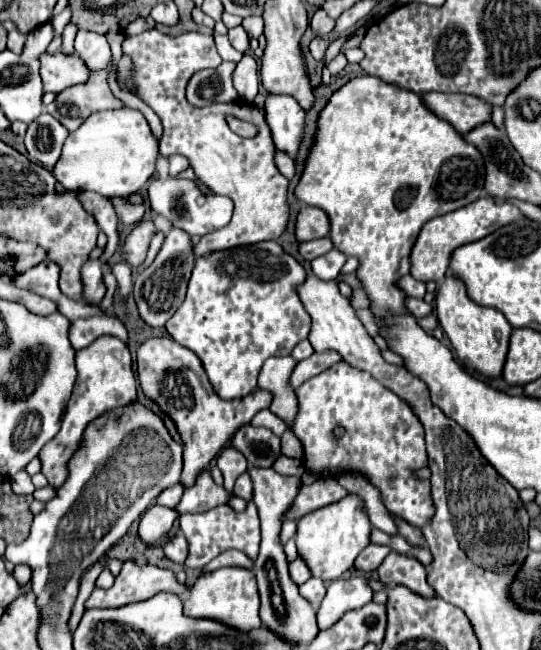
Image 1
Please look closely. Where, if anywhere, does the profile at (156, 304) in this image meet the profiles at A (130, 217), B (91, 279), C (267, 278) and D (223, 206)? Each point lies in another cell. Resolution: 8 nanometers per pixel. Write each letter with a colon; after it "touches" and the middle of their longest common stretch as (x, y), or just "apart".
A: apart
B: apart
C: touches (185, 294)
D: touches (182, 229)

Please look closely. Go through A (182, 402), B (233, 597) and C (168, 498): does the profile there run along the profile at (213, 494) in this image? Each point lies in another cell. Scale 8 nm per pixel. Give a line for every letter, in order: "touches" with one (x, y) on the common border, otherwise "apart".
A: touches (195, 477)
B: apart
C: touches (181, 497)

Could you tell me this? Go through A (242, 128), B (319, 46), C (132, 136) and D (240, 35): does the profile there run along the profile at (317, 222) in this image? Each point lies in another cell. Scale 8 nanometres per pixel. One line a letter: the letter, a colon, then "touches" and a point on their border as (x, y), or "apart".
A: apart
B: apart
C: apart
D: apart

